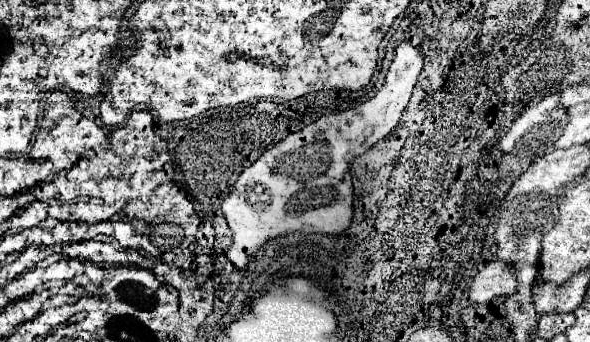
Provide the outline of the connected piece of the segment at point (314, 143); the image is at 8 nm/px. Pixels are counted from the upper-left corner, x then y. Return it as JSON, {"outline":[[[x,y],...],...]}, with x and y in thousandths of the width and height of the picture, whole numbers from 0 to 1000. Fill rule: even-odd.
{"outline":[[[697,114],[680,120],[669,143],[669,173],[659,196],[656,231],[636,284],[615,295],[602,319],[541,342],[534,360],[486,395],[469,424],[446,442],[432,477],[405,506],[395,558],[375,588],[378,629],[395,681],[385,751],[398,781],[412,787],[432,734],[459,693],[500,675],[571,687],[592,664],[598,635],[592,482],[602,459],[615,453],[619,436],[669,377],[697,289],[717,190],[717,155],[710,137],[703,137]]]}

